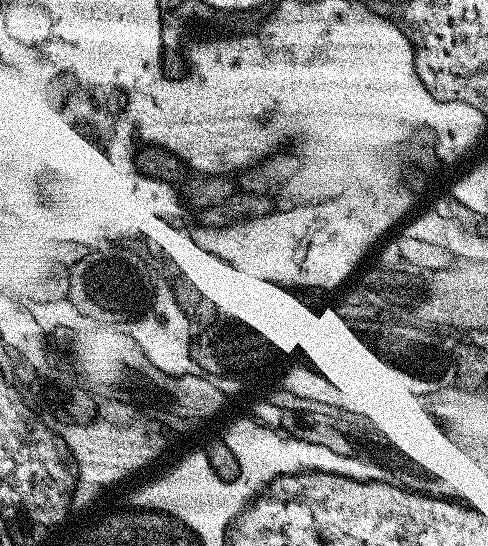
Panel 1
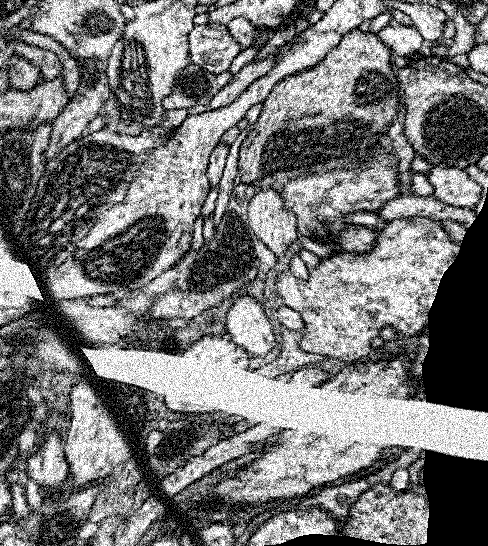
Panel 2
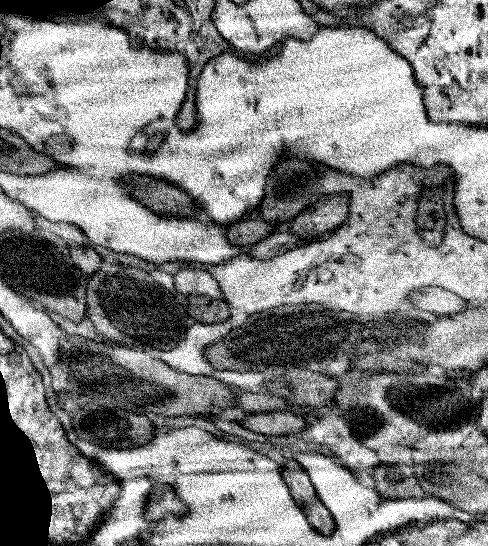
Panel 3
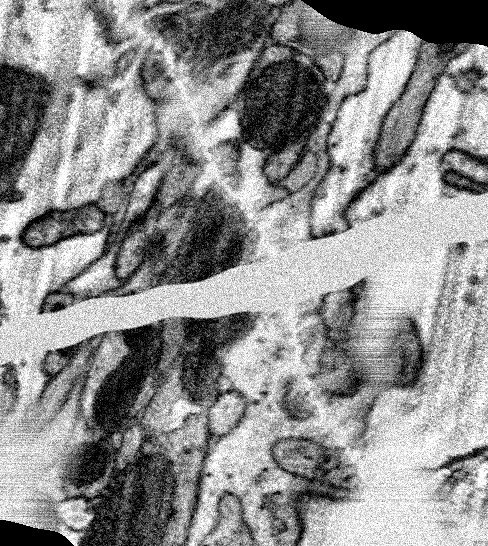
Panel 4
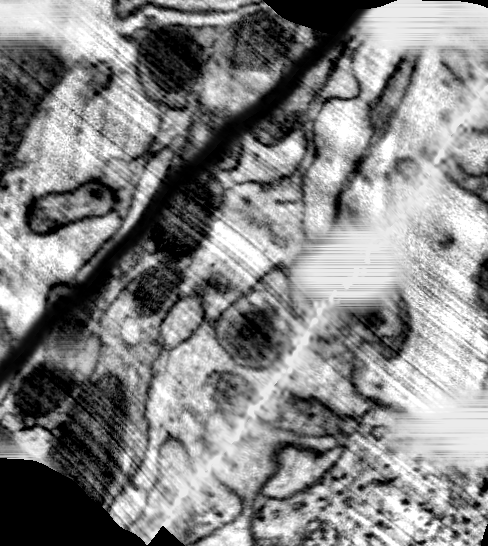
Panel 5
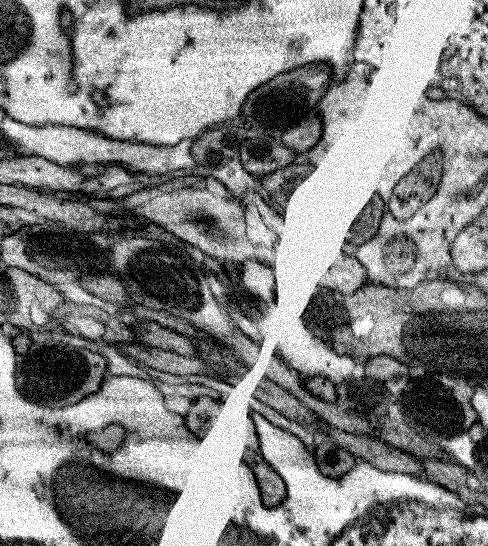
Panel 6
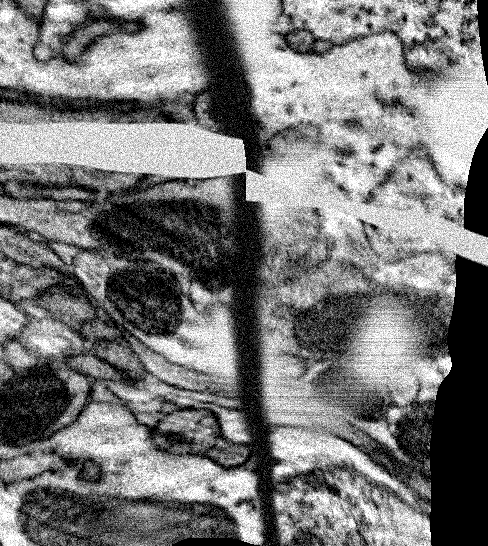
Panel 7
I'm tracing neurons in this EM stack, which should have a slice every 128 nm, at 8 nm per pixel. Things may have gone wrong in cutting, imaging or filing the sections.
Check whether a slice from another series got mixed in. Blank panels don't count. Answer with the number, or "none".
2

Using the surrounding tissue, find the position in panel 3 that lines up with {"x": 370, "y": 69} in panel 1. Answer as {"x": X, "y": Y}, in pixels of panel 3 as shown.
{"x": 363, "y": 103}

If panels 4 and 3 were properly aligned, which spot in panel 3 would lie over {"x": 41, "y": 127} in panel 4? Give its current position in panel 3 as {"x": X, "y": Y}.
{"x": 219, "y": 532}

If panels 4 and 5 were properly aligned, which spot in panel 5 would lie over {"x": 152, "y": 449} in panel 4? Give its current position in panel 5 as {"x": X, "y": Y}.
{"x": 102, "y": 385}

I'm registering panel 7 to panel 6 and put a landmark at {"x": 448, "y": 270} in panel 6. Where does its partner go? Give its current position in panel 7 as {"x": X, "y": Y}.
{"x": 355, "y": 241}

